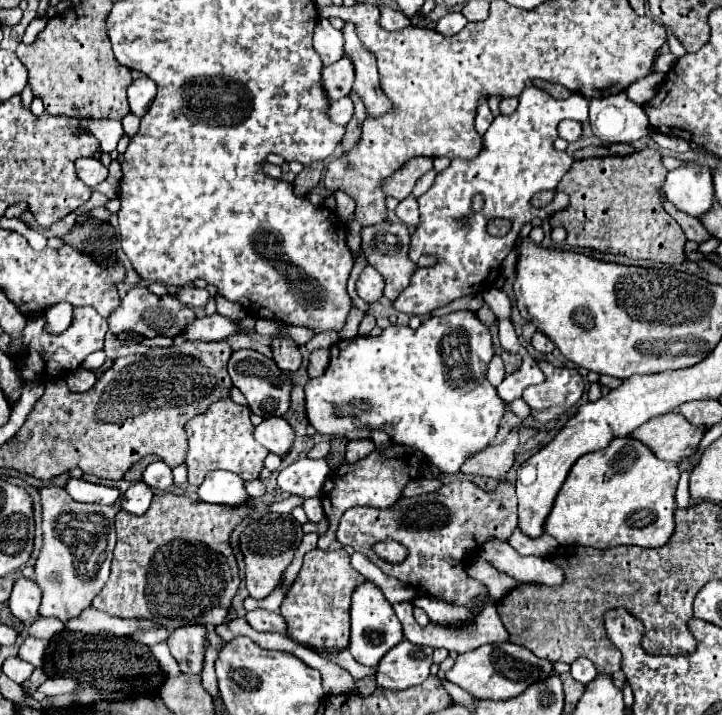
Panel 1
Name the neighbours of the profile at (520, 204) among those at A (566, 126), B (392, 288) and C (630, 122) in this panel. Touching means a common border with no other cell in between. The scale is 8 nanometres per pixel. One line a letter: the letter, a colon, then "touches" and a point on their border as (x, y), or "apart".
A: touches (564, 119)
B: touches (409, 248)
C: touches (588, 109)

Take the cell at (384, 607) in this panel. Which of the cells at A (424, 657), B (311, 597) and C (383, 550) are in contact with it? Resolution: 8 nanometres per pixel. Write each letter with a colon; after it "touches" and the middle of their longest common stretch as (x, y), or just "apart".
A: touches (388, 651)
B: touches (349, 611)
C: apart

